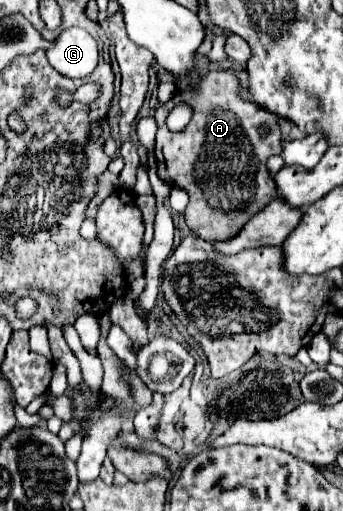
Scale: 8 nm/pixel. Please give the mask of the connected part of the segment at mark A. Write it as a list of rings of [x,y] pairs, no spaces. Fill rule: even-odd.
[[[210,71],[206,77],[200,79],[196,87],[186,87],[178,91],[168,103],[160,105],[156,111],[158,119],[158,139],[156,139],[156,159],[158,159],[158,175],[172,187],[186,189],[190,195],[188,209],[184,211],[186,225],[194,229],[194,233],[206,241],[226,241],[234,237],[248,217],[256,215],[264,205],[274,199],[272,189],[272,175],[266,169],[266,159],[270,155],[278,155],[282,149],[280,141],[280,127],[274,113],[262,109],[256,103],[250,103],[240,97],[238,93],[238,77],[228,71]],[[186,101],[192,109],[192,121],[178,133],[166,127],[166,117],[174,105]],[[268,127],[268,135],[260,135],[258,129]]]

